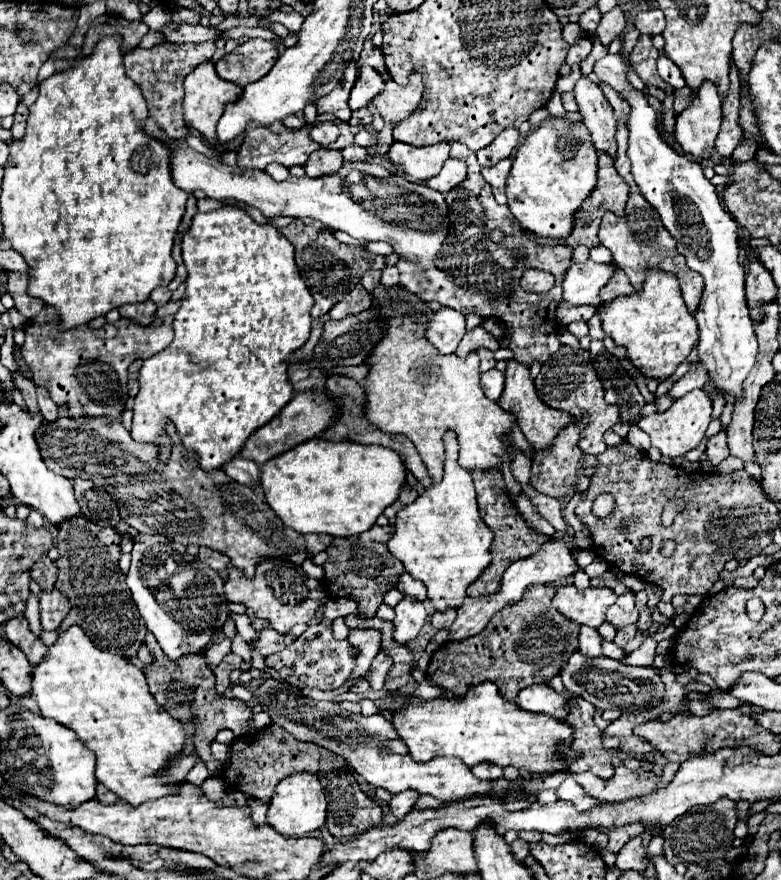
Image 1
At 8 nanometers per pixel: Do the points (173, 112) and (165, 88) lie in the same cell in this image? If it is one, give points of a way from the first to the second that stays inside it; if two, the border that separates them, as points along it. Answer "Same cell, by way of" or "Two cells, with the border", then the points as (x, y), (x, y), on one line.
Same cell, by way of (166, 111)

